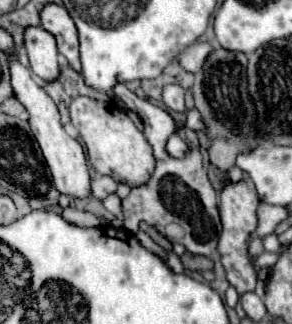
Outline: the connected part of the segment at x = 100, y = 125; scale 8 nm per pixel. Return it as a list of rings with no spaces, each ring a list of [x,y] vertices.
[[[81,95],[71,103],[71,123],[79,129],[89,153],[89,161],[97,173],[111,175],[117,179],[117,183],[127,183],[129,187],[139,187],[149,181],[155,169],[153,151],[125,111],[117,109],[109,101],[97,101]]]

